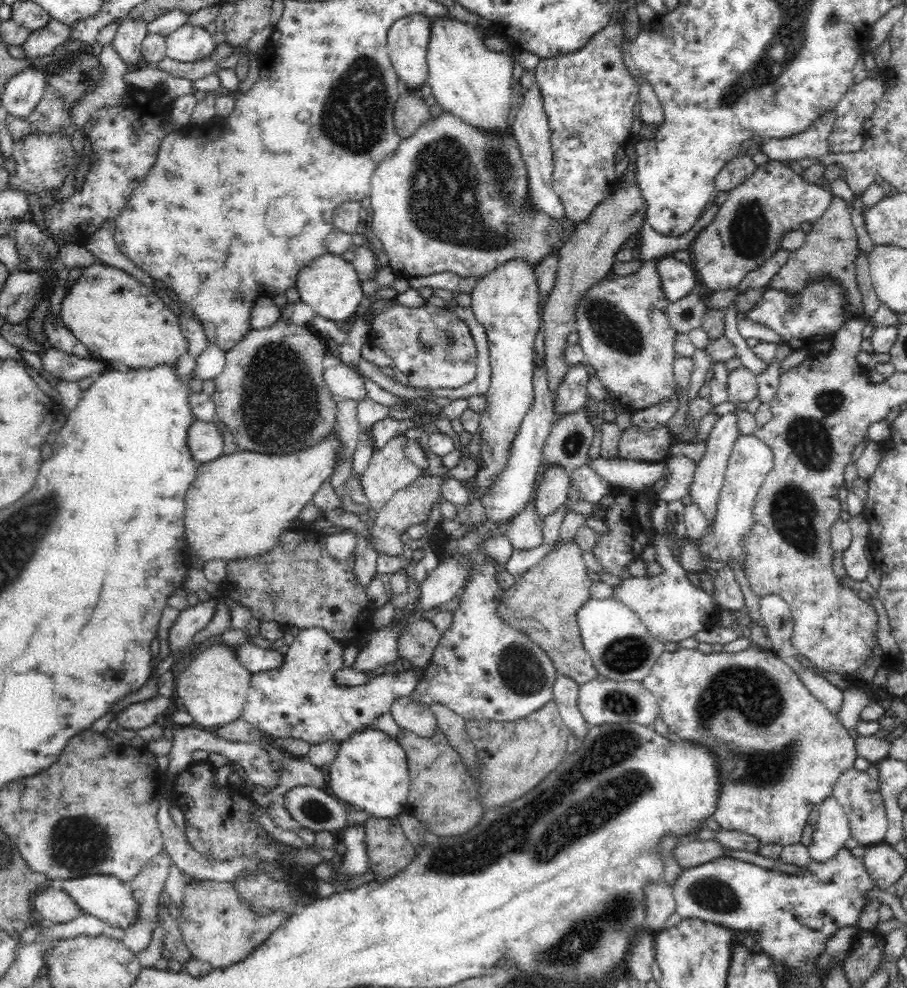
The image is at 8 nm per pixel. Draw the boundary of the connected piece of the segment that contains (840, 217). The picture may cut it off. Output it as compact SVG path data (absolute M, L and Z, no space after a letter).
M834 196L826 214L812 224L812 230L810 230L810 234L806 234L806 242L802 244L802 248L798 248L796 252L792 252L788 256L788 262L780 268L780 272L772 278L770 284L774 290L784 290L786 294L796 294L808 282L820 280L824 276L836 278L836 282L840 282L842 294L846 296L850 312L856 316L858 314L862 316L864 314L862 294L858 290L856 272L854 272L856 250L858 250L858 238L856 238L856 232L852 226L852 208L848 208L840 196Z

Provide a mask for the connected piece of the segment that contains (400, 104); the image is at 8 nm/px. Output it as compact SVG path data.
M408 92L408 94L400 96L396 102L396 108L394 108L396 134L400 134L402 140L408 140L410 136L414 136L418 132L420 126L424 126L424 122L432 120L430 116L432 116L430 108L426 106L426 102L422 100L420 94Z

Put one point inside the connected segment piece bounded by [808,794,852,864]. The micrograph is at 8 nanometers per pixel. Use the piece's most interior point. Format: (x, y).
(834, 827)

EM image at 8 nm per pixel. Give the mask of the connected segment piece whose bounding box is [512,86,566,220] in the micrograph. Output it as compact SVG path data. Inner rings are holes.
M538 86L524 92L524 106L512 122L512 136L520 150L520 160L524 162L526 172L528 172L528 208L536 214L546 214L548 218L554 218L554 220L566 220L564 208L562 208L558 194L554 190L554 184L552 184L552 174L554 174L552 132L548 126L548 116L544 114Z

